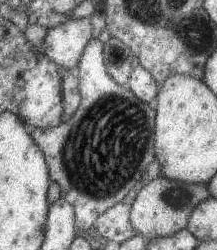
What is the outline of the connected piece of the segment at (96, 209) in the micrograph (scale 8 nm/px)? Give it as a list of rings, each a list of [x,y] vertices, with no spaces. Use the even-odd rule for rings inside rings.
[[[91,38],[83,48],[75,67],[80,102],[77,109],[52,128],[29,128],[29,134],[43,154],[48,176],[60,187],[60,197],[74,207],[74,226],[87,232],[95,218],[134,189],[145,168],[155,159],[154,113],[149,105],[137,99],[126,86],[120,86],[107,73],[103,63],[102,43]]]

